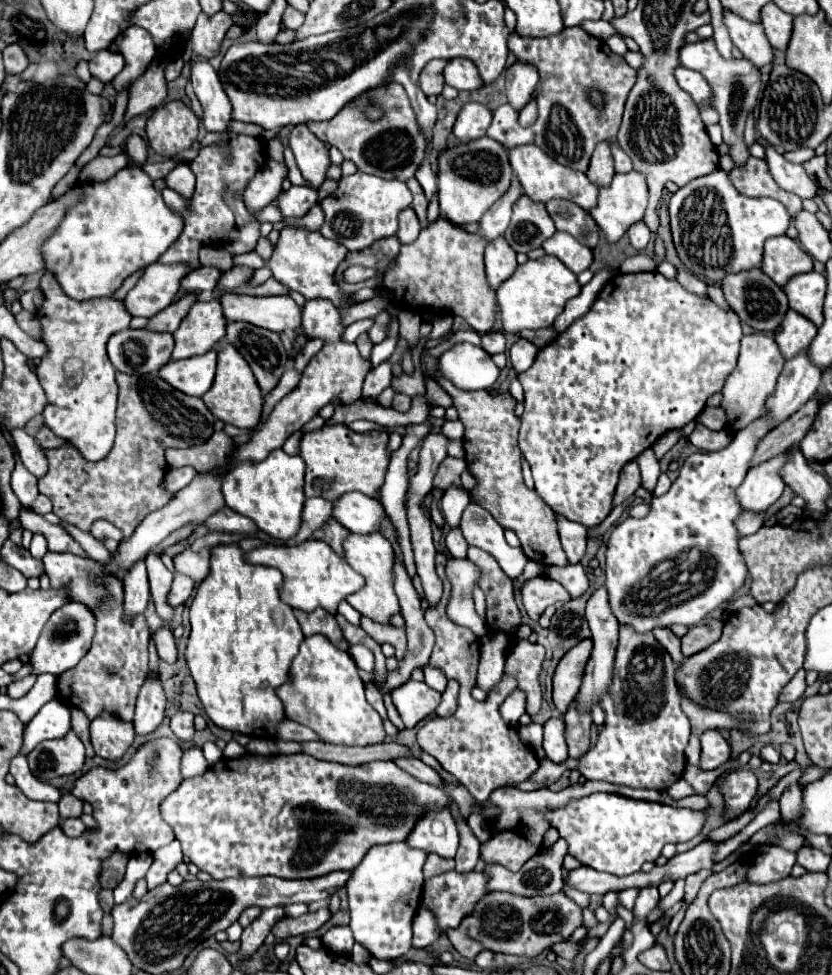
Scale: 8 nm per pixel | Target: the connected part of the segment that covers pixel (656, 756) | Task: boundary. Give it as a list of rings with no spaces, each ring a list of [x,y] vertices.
[[[630,624],[620,626],[616,652],[616,684],[600,700],[606,712],[606,724],[594,748],[582,758],[568,758],[566,766],[578,770],[586,780],[604,780],[630,788],[668,790],[680,780],[686,768],[684,748],[690,736],[690,724],[680,708],[676,692],[674,660],[652,632],[636,632]]]

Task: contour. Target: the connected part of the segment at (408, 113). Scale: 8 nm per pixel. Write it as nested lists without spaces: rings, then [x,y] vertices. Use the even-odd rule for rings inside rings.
[[[390,82],[382,88],[366,90],[358,94],[354,100],[350,100],[332,120],[306,122],[306,126],[316,134],[316,138],[336,146],[344,154],[344,158],[356,162],[358,170],[386,180],[396,178],[404,182],[412,178],[418,164],[424,158],[424,148],[426,148],[424,138],[418,132],[418,124],[410,108],[406,90],[398,82]],[[368,104],[380,104],[382,118],[370,120],[368,116],[364,116]]]

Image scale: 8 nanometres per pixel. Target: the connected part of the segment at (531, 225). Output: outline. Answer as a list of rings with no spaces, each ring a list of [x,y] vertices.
[[[522,194],[512,210],[512,222],[504,232],[504,238],[516,252],[530,252],[534,248],[540,248],[544,240],[556,232],[544,204],[534,202]]]

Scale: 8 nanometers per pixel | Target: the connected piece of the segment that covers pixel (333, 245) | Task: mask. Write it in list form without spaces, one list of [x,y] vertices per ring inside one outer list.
[[[284,228],[280,230],[280,238],[272,258],[268,260],[268,268],[272,270],[272,276],[276,280],[280,280],[286,288],[300,292],[304,298],[308,300],[328,298],[336,306],[340,306],[340,302],[344,300],[344,294],[336,290],[334,272],[346,254],[348,250],[340,242],[328,240],[322,234],[312,234],[308,230],[298,230],[298,228]]]

